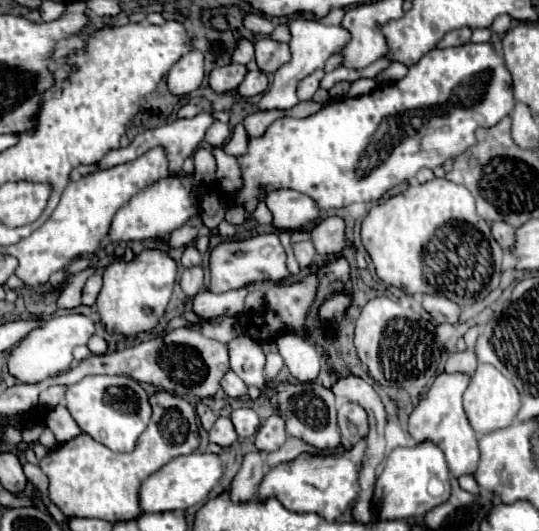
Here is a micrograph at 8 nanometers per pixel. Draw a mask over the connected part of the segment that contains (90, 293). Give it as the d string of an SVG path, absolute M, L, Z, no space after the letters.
M94 273L88 277L88 281L84 283L84 289L82 289L82 305L88 305L92 307L96 303L96 297L102 289L102 275L100 273Z

